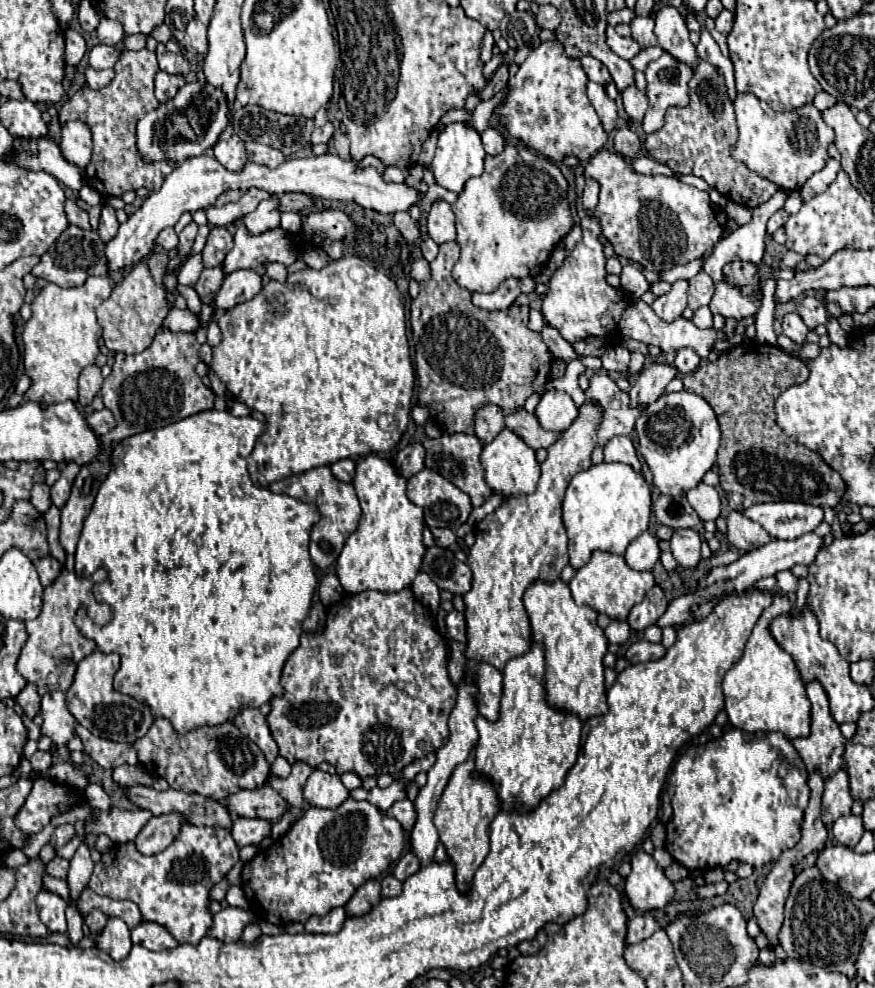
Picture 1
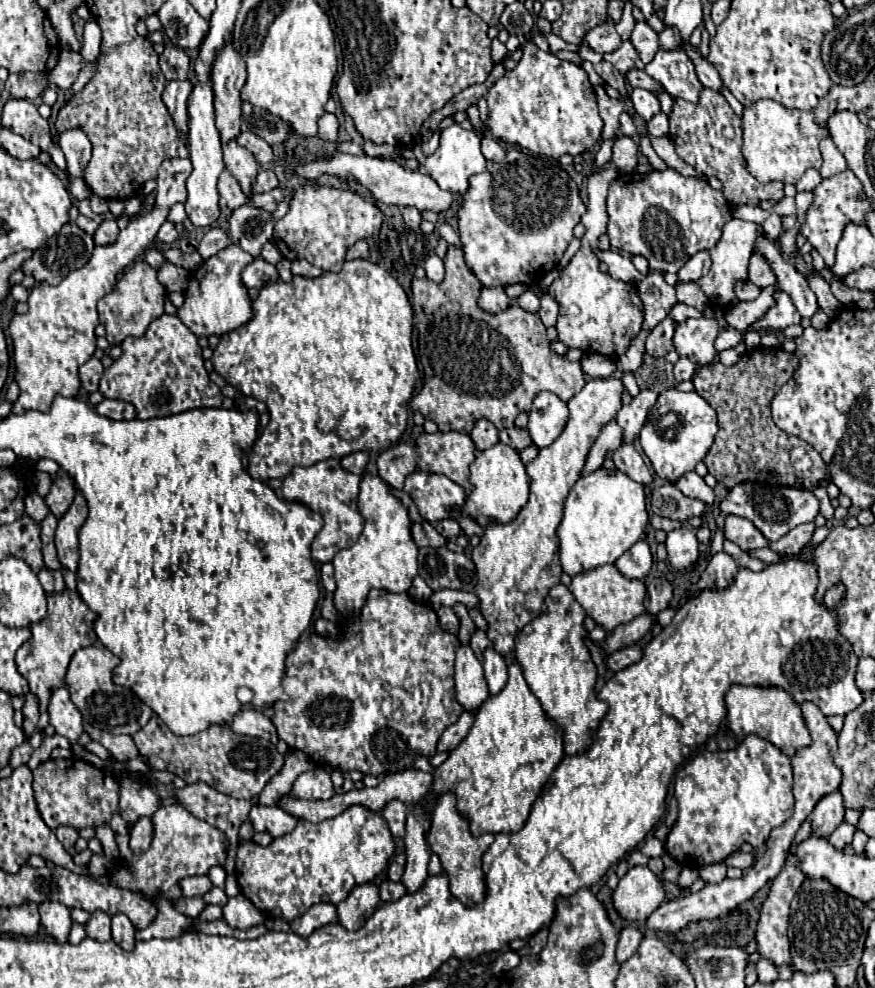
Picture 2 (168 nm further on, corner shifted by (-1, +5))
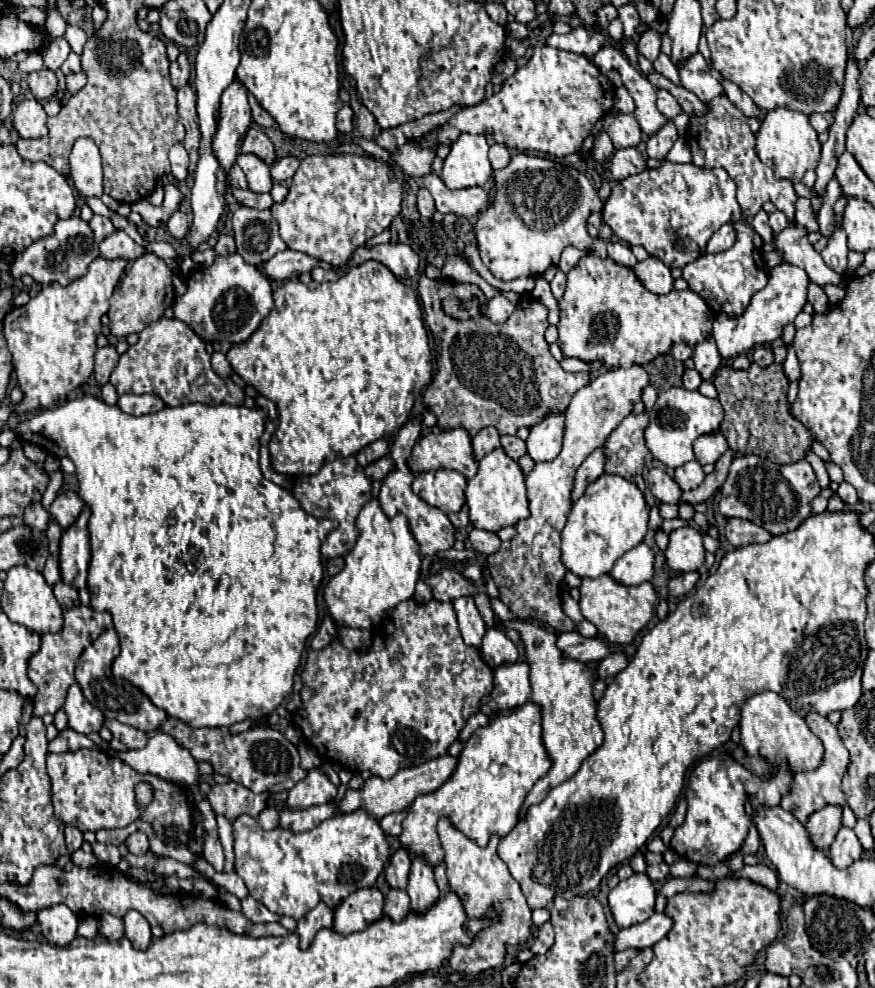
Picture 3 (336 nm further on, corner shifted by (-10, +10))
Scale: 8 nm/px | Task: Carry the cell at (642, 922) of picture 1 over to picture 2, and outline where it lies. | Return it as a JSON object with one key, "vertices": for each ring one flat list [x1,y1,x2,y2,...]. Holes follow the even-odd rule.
{"vertices":[[627,926,619,934,619,944,617,944,617,962,625,962,629,956,633,956,639,948,639,942,643,940,643,932,635,926]]}

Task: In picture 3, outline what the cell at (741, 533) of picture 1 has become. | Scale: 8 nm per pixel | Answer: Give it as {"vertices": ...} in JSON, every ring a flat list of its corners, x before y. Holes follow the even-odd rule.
{"vertices":[[728,519,726,539,734,547,744,547,748,543,766,543,772,535,746,519]]}

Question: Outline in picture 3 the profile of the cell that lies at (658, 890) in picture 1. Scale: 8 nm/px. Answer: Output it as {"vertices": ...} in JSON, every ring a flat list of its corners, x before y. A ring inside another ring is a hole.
{"vertices":[[634,873,632,877,620,881,608,895,608,905,612,917,620,929,642,923,654,913,656,889,644,873]]}

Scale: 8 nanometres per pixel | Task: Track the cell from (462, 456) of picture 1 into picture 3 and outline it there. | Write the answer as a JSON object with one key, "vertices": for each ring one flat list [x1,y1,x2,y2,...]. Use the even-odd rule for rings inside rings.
{"vertices":[[464,429,442,431,438,435,424,435,412,455,410,455,410,471,438,471,438,469,454,469,460,471,466,479,472,479,478,471,478,463,472,453,470,435]]}

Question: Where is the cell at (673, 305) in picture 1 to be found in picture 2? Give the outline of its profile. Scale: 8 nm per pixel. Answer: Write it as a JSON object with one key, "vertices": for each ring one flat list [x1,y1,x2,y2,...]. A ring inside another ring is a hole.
{"vertices":[[703,250,699,254,695,254,693,258,687,260,687,264,677,272,677,282,679,284,687,284,687,282,695,282,699,280,703,274,707,274,711,268,711,258,709,252]]}

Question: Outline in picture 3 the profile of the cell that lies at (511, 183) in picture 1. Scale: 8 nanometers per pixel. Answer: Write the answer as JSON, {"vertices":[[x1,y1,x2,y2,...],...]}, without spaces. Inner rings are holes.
{"vertices":[[526,153,512,157,508,167,494,171,496,191,492,203,478,215,474,227,480,257,496,279,540,277,550,265,558,265,564,247,572,245,600,257,606,241,590,237,586,223,590,213,602,211,602,201,586,175,560,159,544,159]]}

